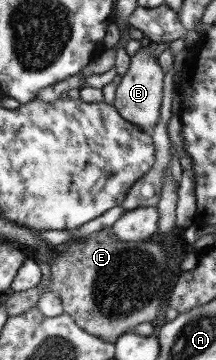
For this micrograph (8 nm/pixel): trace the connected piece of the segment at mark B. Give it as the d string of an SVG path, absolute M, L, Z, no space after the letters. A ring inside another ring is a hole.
M147 46L140 48L134 56L129 57L128 70L121 77L115 88L113 106L121 114L126 122L132 122L134 126L142 130L151 129L156 126L160 116L160 98L162 96L163 72L158 58L154 58L154 51L148 51Z

